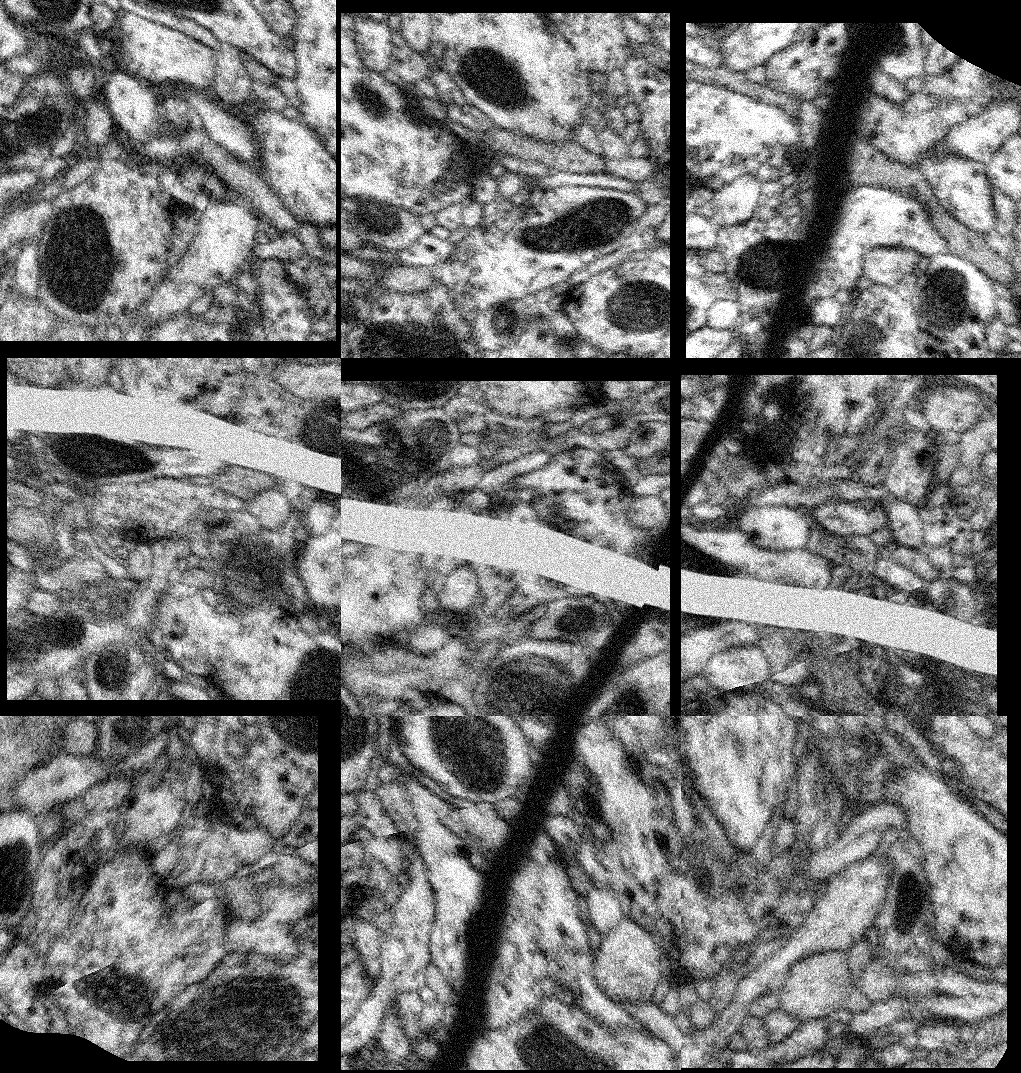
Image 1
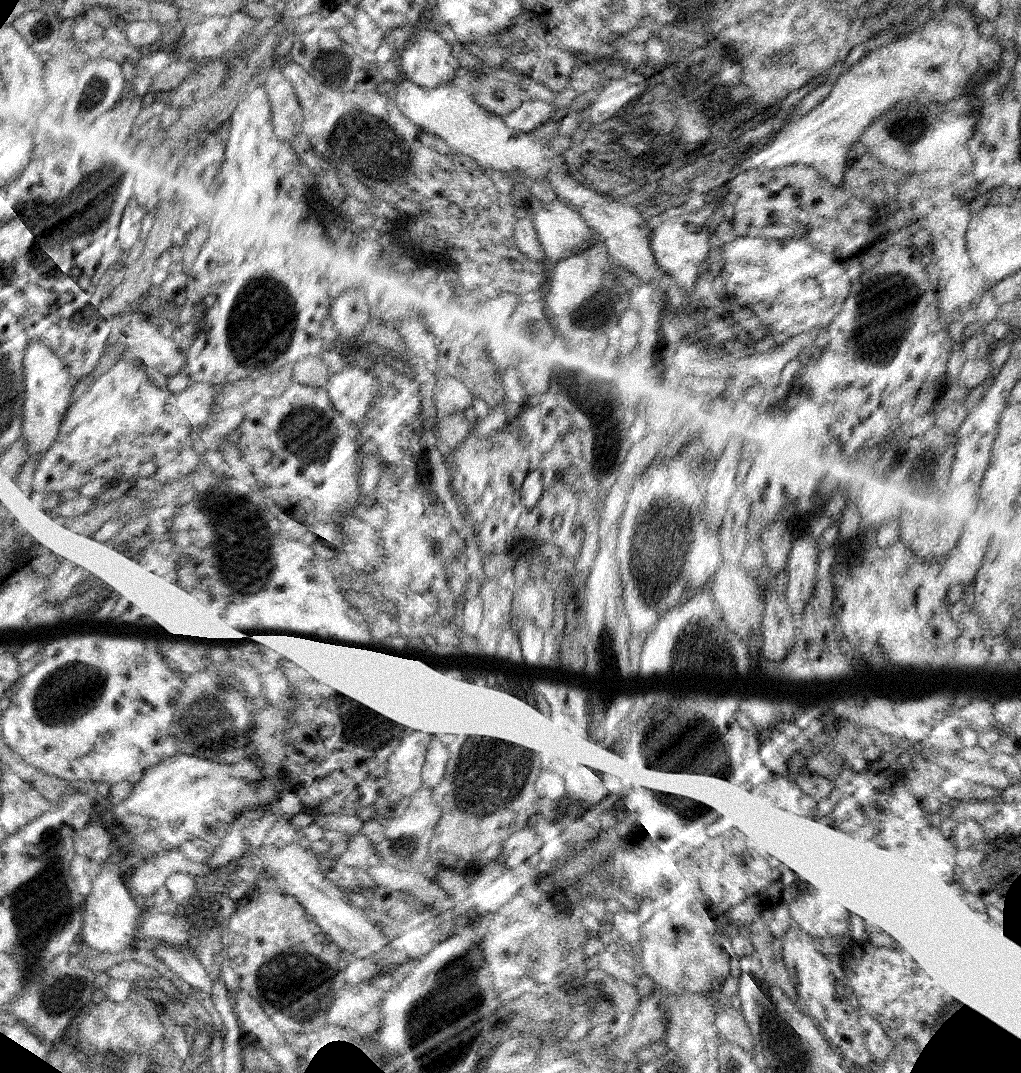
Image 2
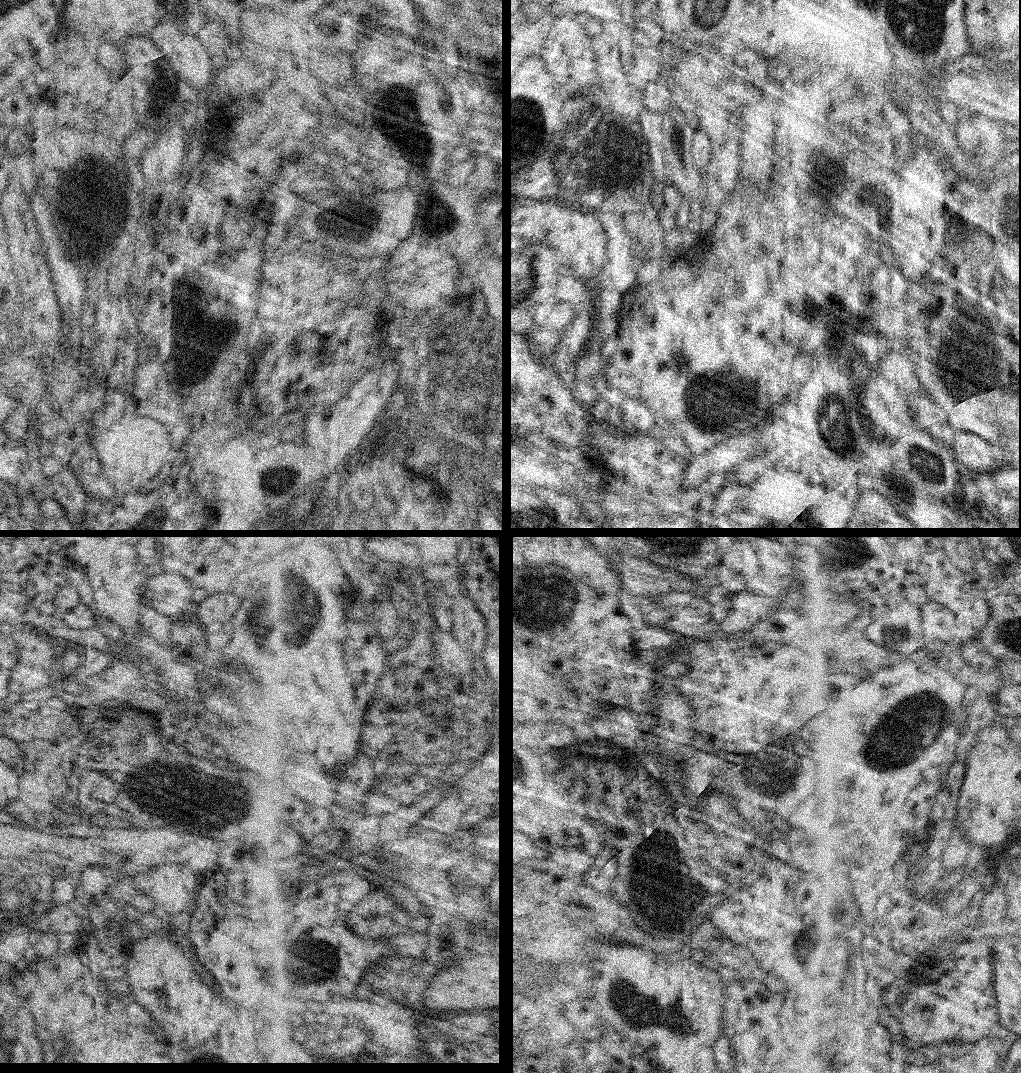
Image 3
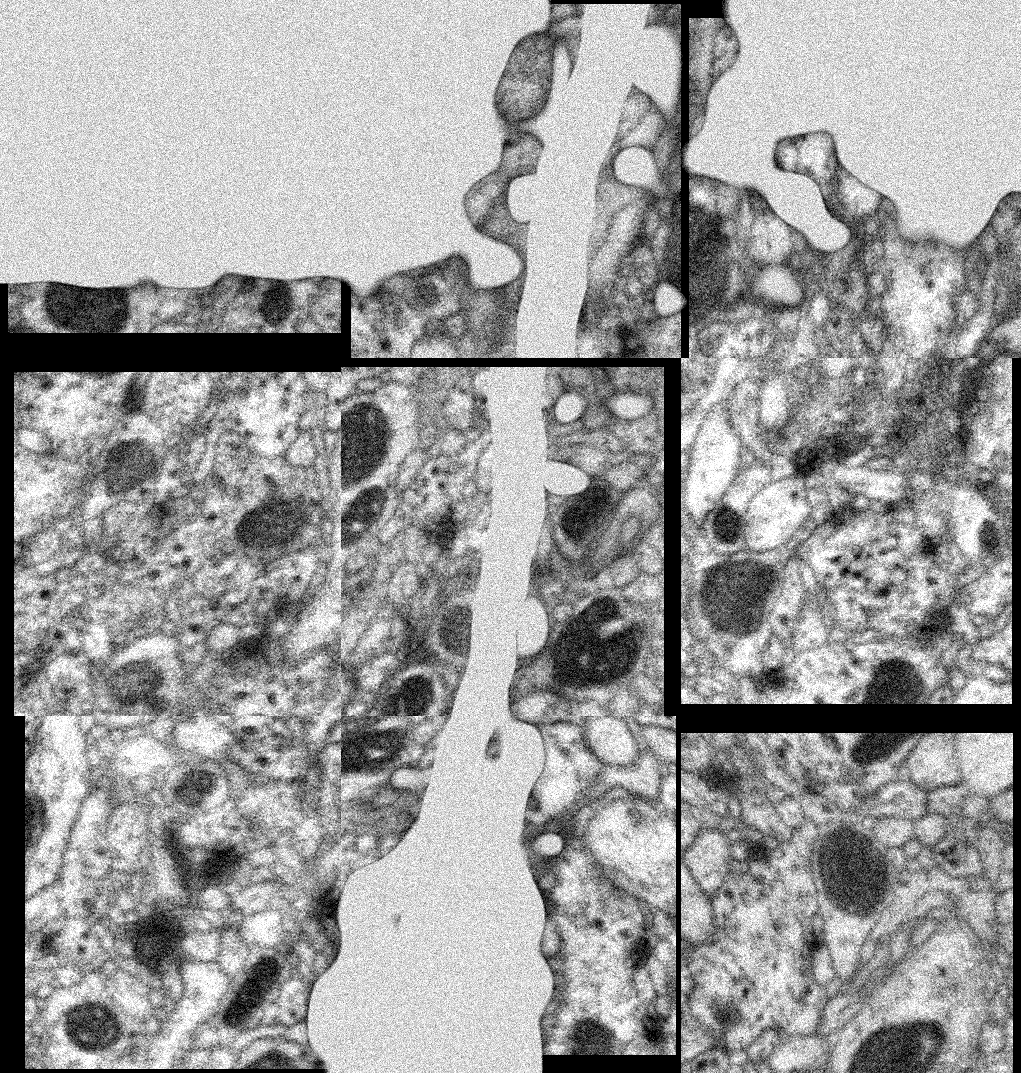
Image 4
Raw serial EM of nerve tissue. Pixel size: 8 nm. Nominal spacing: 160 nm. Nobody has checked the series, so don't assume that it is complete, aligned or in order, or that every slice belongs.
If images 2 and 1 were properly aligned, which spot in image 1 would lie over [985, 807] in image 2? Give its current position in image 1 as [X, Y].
[351, 989]

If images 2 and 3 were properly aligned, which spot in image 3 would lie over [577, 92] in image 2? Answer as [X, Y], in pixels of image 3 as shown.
[56, 935]

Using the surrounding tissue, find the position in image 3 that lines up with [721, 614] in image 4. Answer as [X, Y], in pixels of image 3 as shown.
[348, 201]

